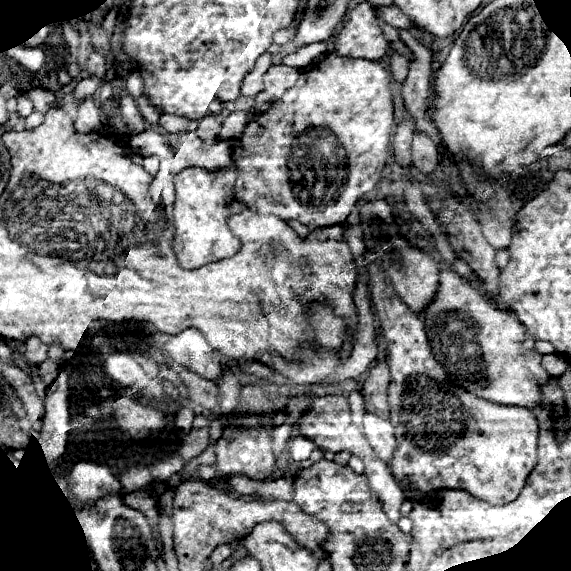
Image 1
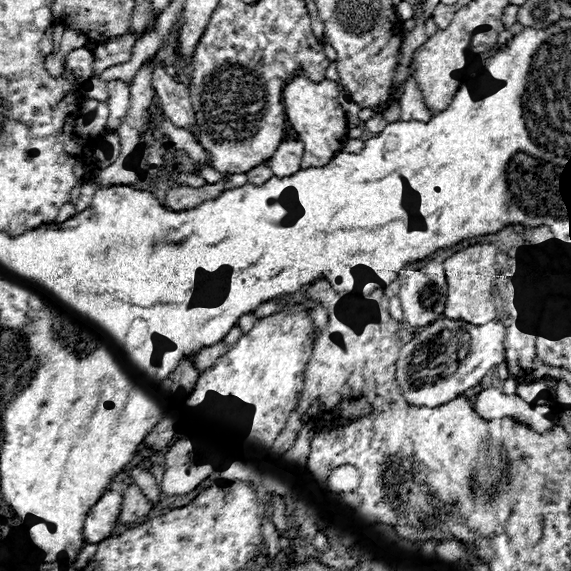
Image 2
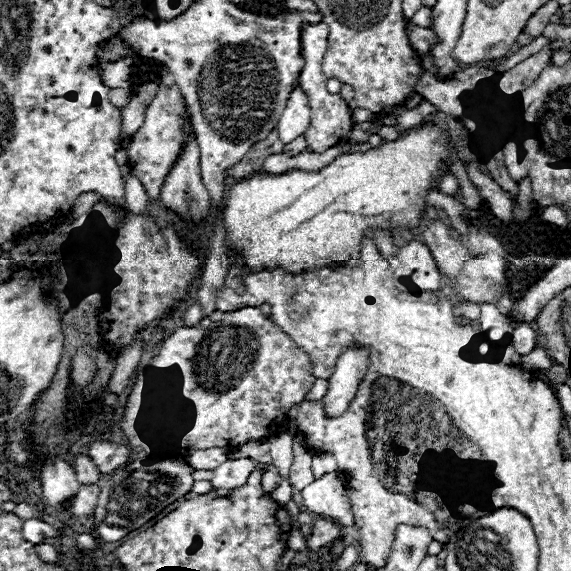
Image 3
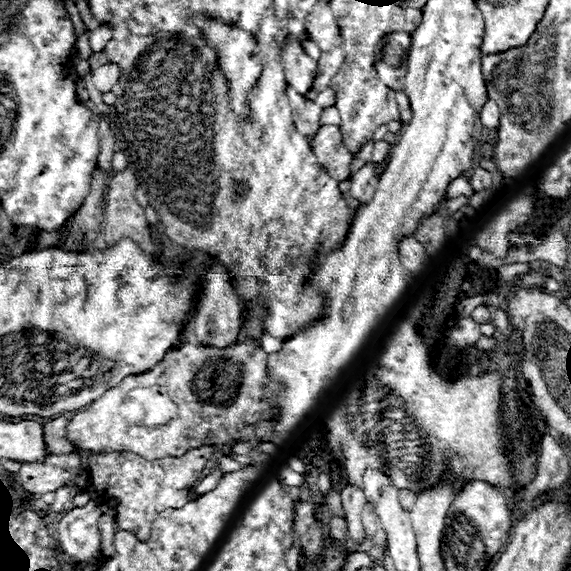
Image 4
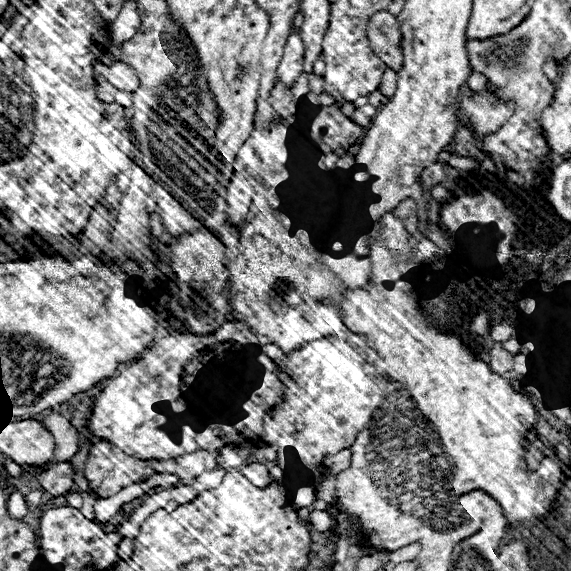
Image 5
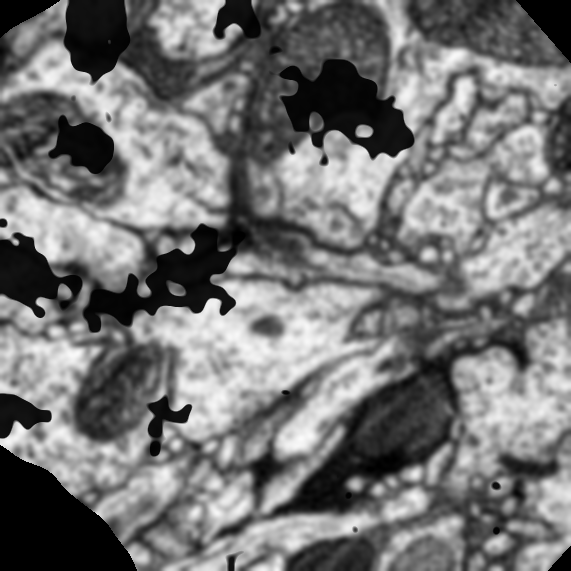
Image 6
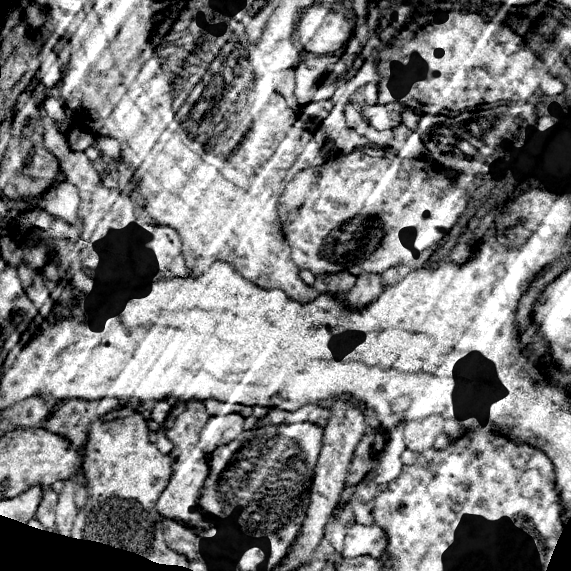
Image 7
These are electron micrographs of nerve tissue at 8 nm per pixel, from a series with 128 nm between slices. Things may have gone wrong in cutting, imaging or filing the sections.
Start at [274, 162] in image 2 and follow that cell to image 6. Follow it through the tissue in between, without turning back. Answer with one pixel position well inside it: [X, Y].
[453, 114]

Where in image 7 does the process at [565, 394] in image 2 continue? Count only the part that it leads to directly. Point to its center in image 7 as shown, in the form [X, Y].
[109, 217]

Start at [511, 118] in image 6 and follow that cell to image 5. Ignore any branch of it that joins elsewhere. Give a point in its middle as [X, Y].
[316, 8]

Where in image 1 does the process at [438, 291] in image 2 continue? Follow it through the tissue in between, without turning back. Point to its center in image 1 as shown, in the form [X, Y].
[190, 348]

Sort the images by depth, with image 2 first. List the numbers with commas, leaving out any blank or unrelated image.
2, 7, 3, 1, 5, 4, 6

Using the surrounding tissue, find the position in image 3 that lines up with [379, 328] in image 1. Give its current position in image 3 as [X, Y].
[240, 193]

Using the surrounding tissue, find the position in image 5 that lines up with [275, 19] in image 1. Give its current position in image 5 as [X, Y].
[178, 525]

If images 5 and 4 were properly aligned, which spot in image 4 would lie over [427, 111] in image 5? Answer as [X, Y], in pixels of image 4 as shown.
[449, 137]

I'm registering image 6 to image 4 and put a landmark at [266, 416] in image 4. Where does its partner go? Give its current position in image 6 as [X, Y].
[154, 326]

